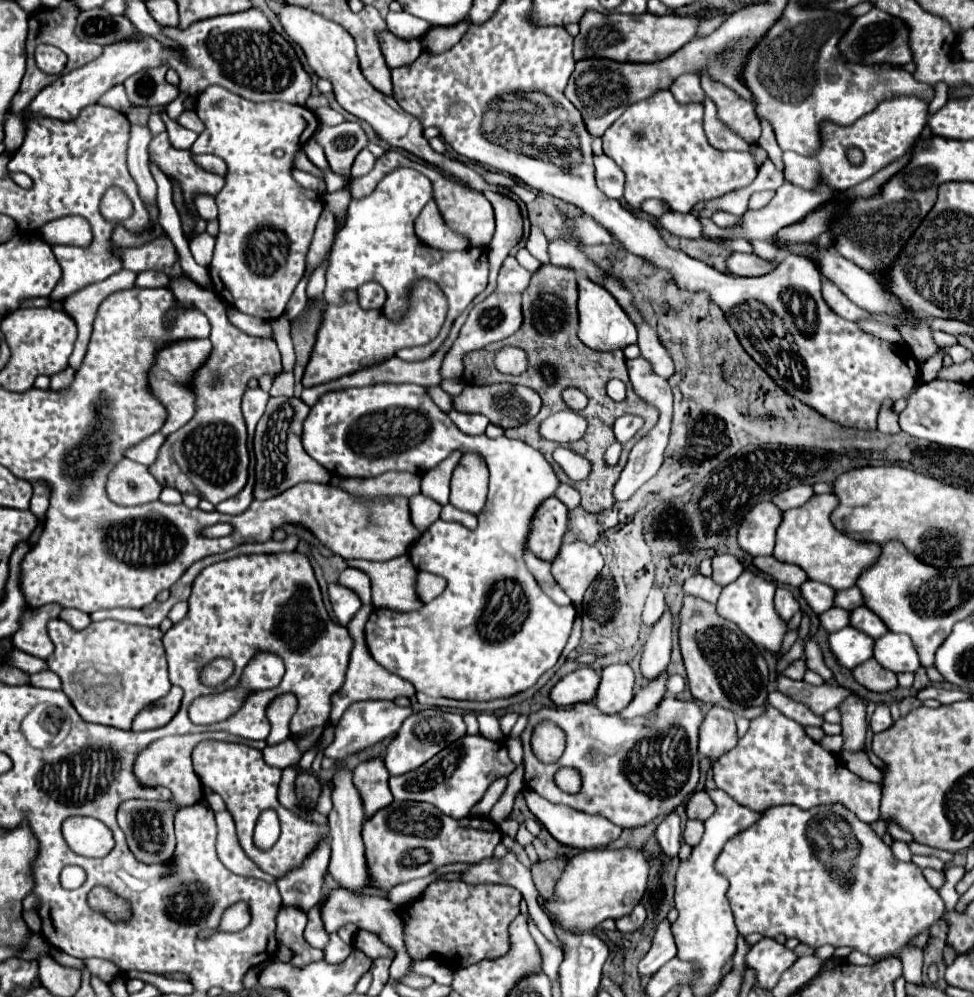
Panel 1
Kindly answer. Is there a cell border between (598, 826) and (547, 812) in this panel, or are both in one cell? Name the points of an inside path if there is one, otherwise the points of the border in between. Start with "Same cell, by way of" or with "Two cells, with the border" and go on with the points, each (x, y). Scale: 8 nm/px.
Same cell, by way of (573, 823)

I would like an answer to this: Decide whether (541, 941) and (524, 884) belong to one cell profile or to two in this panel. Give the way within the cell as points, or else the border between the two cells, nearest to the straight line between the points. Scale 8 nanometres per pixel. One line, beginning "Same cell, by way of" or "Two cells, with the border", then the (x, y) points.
Two cells, with the border (522, 897), (527, 902), (529, 916), (531, 916), (537, 928), (550, 942), (563, 950)

